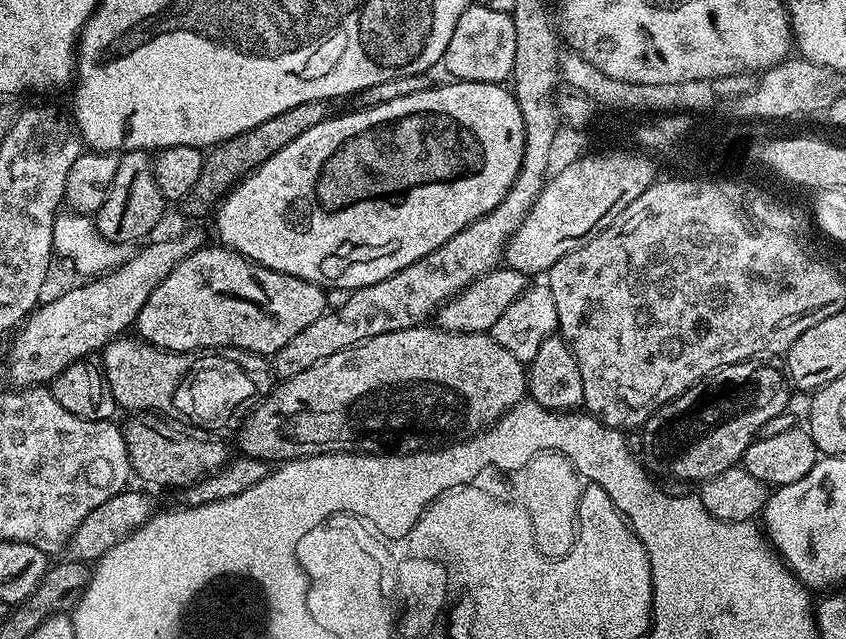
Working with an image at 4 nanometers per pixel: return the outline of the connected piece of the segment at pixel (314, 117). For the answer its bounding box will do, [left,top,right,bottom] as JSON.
[180,102,327,219]

